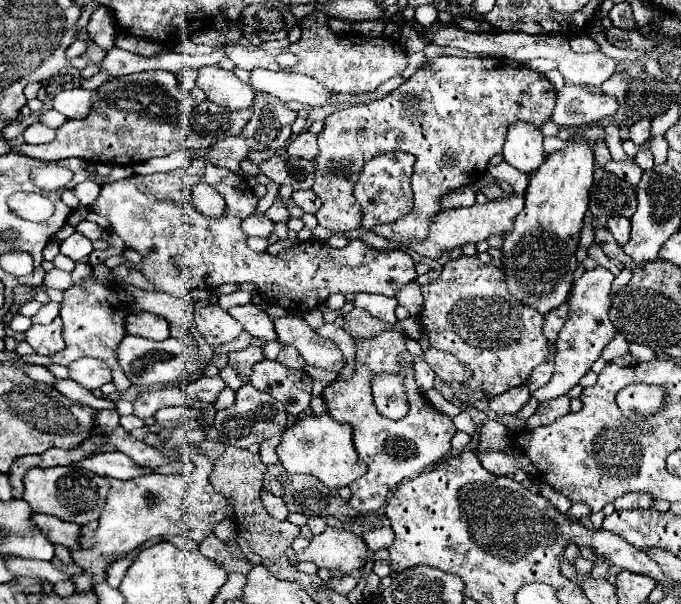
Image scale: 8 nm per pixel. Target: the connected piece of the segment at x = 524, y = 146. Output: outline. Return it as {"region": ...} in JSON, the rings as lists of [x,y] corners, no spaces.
{"region":[[[528,121],[512,123],[508,127],[508,137],[502,151],[504,161],[524,173],[532,173],[546,159],[546,153],[542,149],[542,139],[544,135],[536,125]]]}

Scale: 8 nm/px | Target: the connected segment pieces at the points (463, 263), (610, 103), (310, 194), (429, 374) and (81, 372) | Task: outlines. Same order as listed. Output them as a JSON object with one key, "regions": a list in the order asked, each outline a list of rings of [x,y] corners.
{"regions":[[[[462,255],[456,261],[448,261],[436,283],[422,287],[422,295],[424,307],[420,311],[420,325],[428,335],[430,345],[434,349],[456,355],[466,367],[472,369],[472,377],[466,383],[462,383],[464,387],[484,389],[488,397],[494,397],[498,393],[526,383],[530,371],[538,367],[550,353],[548,339],[542,333],[544,315],[514,299],[506,289],[504,271],[494,265],[482,265],[478,257]]],[[[566,85],[558,91],[552,119],[560,127],[586,127],[614,115],[620,109],[620,101],[610,95],[590,91],[580,85]]],[[[294,191],[292,195],[294,203],[304,211],[304,213],[314,213],[320,209],[320,199],[314,195],[314,191]]],[[[420,357],[414,359],[414,373],[416,373],[416,383],[422,391],[432,389],[434,383],[434,371],[430,369],[430,365],[426,361],[422,361]]],[[[84,357],[84,359],[78,359],[78,361],[70,363],[68,369],[70,369],[70,377],[74,381],[78,381],[82,387],[90,389],[90,391],[100,389],[104,383],[112,381],[110,367],[100,359]]]]}

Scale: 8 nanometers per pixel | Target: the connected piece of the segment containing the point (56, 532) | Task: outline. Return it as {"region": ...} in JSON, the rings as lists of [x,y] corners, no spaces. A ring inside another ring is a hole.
{"region":[[[32,515],[30,519],[52,543],[60,543],[68,549],[80,549],[78,547],[78,525],[74,523],[64,523],[58,521],[56,517],[50,515]]]}

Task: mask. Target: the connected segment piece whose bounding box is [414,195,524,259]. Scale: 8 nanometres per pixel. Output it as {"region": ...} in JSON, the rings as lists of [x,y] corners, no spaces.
{"region":[[[510,195],[504,199],[494,199],[486,205],[472,205],[472,207],[460,207],[460,209],[446,209],[440,211],[434,217],[434,223],[430,225],[430,235],[426,243],[416,243],[414,251],[420,255],[426,255],[430,259],[440,259],[444,251],[452,251],[456,247],[464,247],[468,243],[478,245],[480,241],[486,241],[492,235],[508,235],[514,229],[514,219],[524,207],[522,195]]]}

